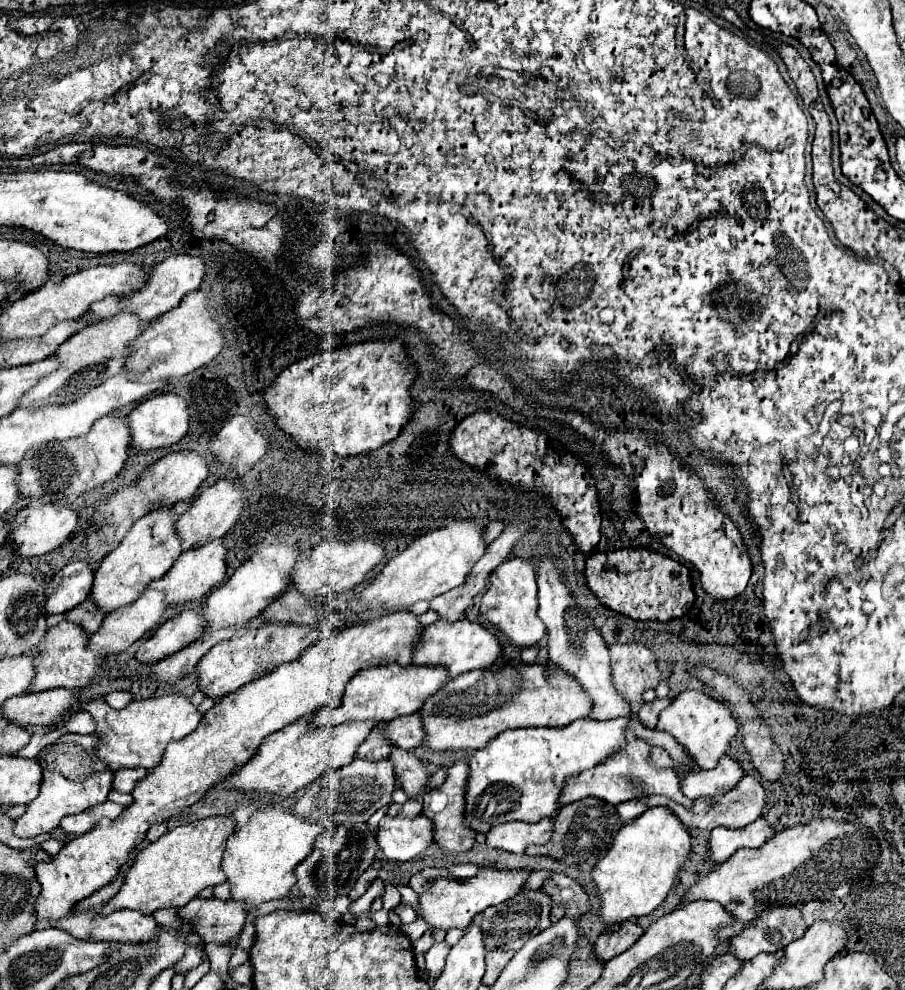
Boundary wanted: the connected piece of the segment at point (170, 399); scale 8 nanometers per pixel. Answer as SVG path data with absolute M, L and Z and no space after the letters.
M159 394L159 396L151 396L145 402L141 402L127 416L127 420L129 420L129 428L131 428L133 446L141 448L141 450L155 450L155 448L171 446L187 434L187 430L189 430L189 408L187 408L187 402L177 394Z

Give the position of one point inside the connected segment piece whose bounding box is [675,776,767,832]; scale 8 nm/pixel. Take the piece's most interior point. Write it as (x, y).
(744, 804)

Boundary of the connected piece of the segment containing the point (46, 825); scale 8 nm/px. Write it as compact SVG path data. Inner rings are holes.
M63 734L39 752L39 764L43 764L41 790L39 796L27 804L27 812L17 818L17 836L33 838L49 832L59 826L61 818L91 810L95 804L107 800L107 794L113 790L113 770L97 758L97 742L99 738L95 734Z

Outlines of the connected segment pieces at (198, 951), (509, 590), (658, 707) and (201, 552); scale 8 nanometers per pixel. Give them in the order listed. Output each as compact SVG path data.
M191 946L191 948L187 950L187 956L183 956L183 960L175 966L175 970L185 974L187 970L195 968L197 964L201 964L205 958L207 958L207 956L205 956L205 952L203 952L203 946Z
M509 558L491 572L489 588L481 602L481 614L505 632L517 646L533 646L543 638L545 624L537 616L537 584L531 562L523 558Z
M657 698L649 704L645 704L641 710L639 710L639 720L643 720L645 724L649 724L649 728L653 728L657 724L657 716L659 712L671 702L671 698Z
M215 538L211 542L207 542L201 548L193 548L183 552L177 562L173 564L173 568L159 580L151 582L149 586L155 590L163 590L167 596L167 604L179 604L179 602L191 602L191 600L199 600L201 596L205 596L213 586L221 584L225 580L225 562L227 562L227 550L223 546L223 538Z

